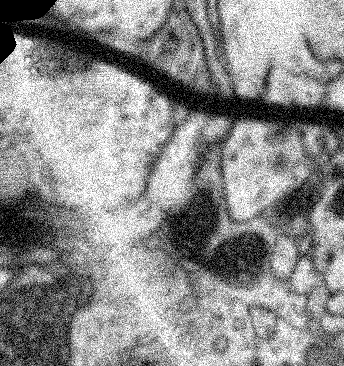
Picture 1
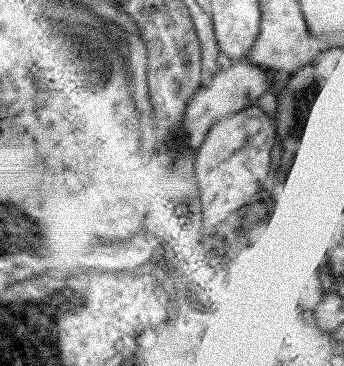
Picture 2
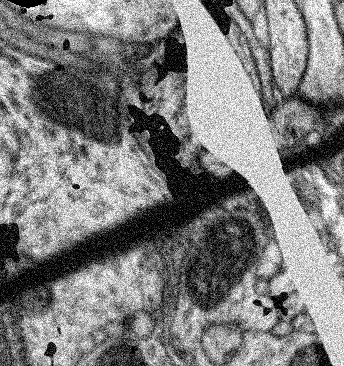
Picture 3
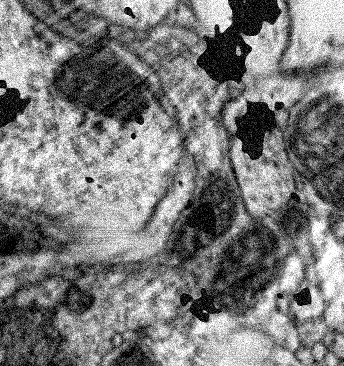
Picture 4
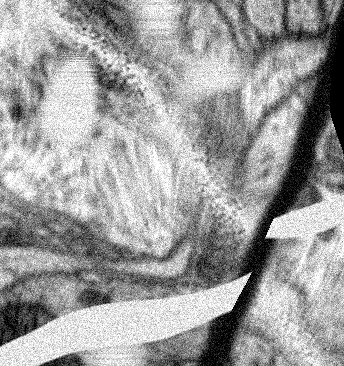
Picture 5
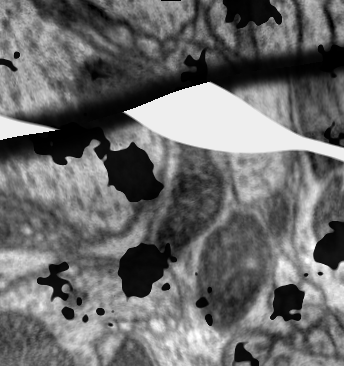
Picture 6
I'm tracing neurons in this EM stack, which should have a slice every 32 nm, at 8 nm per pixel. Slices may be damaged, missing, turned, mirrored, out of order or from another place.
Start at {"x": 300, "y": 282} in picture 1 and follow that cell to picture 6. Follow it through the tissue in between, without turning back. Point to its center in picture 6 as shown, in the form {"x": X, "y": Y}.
{"x": 311, "y": 295}

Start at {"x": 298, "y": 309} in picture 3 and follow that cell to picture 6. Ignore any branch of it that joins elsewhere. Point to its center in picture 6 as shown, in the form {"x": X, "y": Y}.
{"x": 309, "y": 316}

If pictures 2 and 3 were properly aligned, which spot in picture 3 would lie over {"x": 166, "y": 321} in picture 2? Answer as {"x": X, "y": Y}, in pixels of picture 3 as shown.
{"x": 163, "y": 307}

